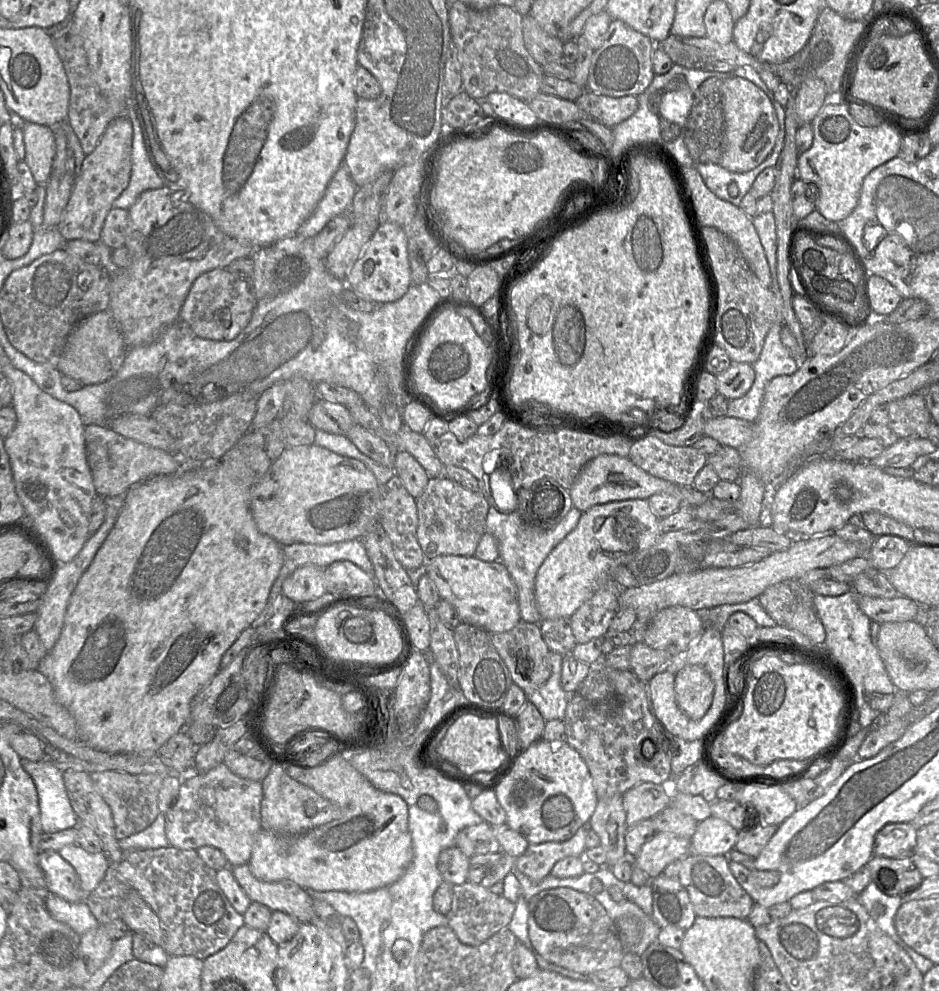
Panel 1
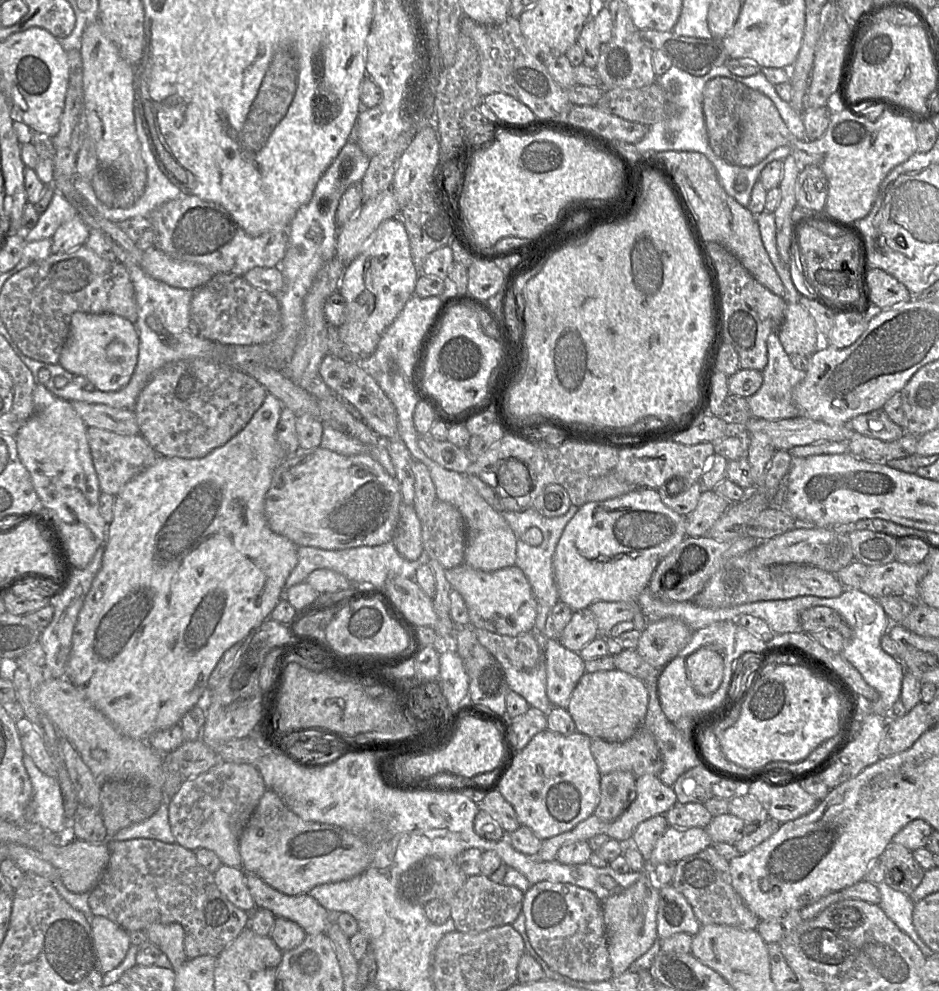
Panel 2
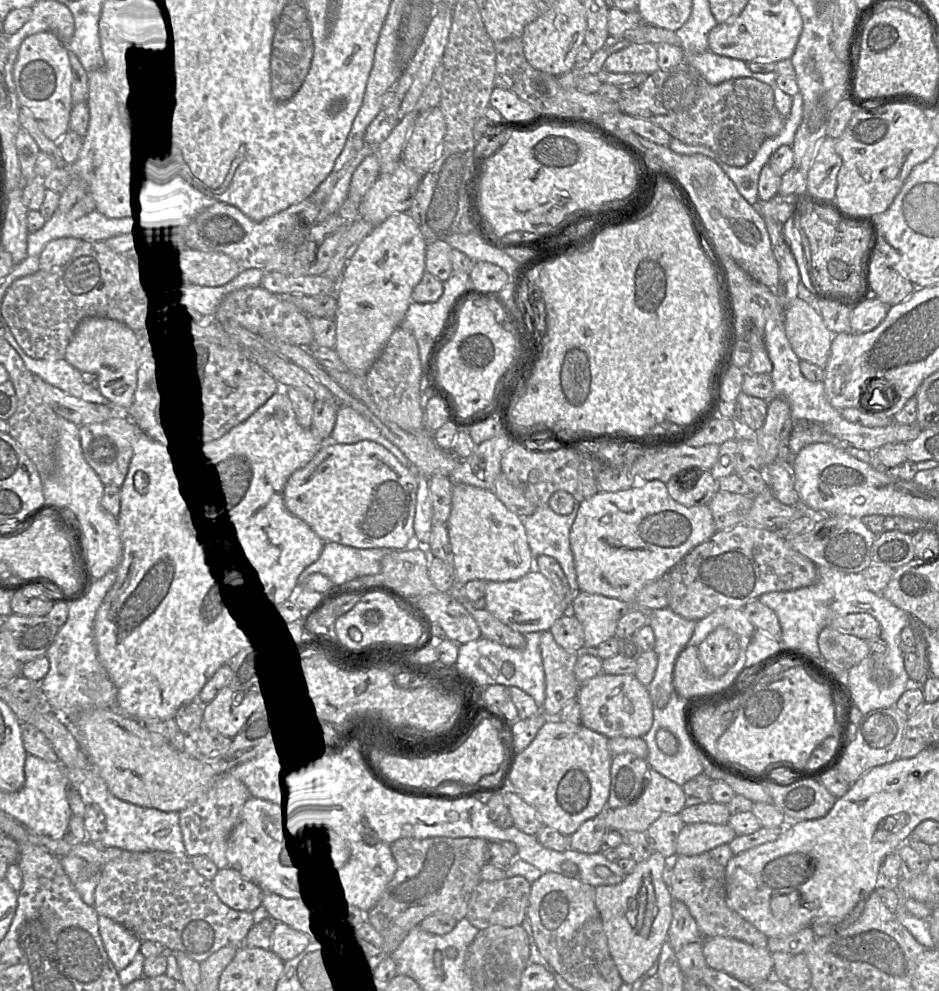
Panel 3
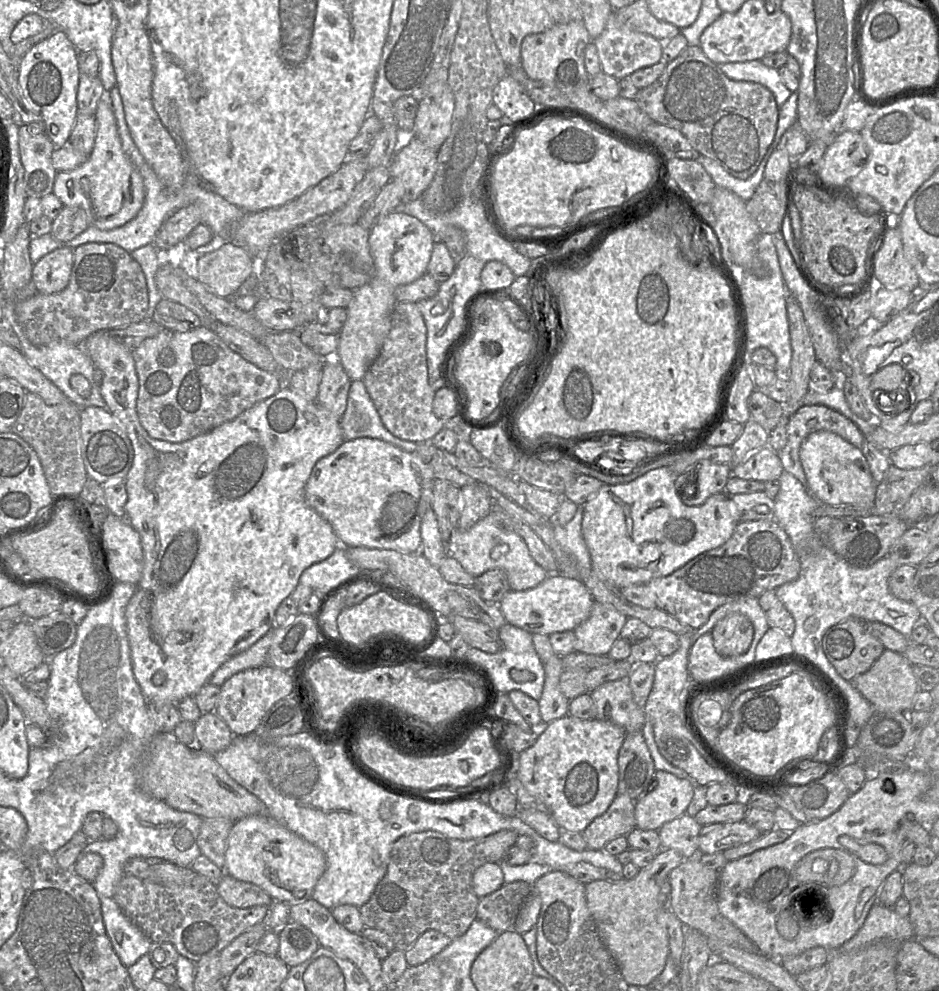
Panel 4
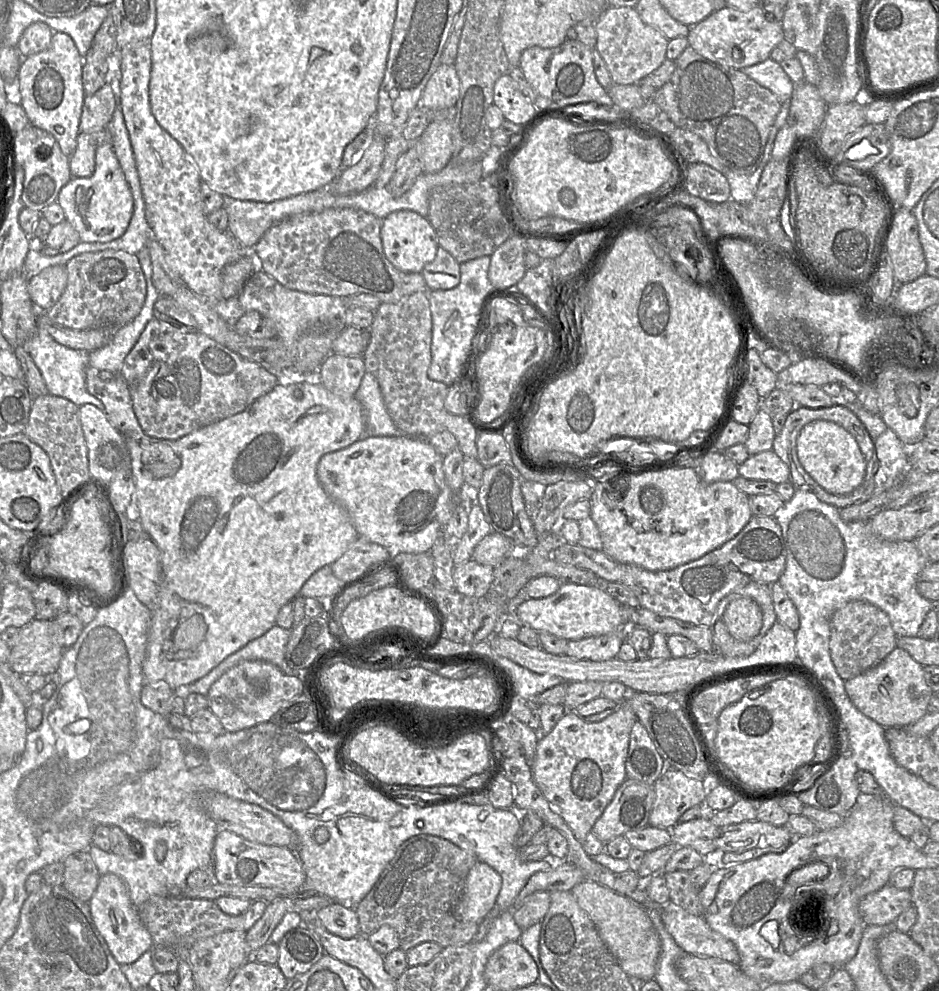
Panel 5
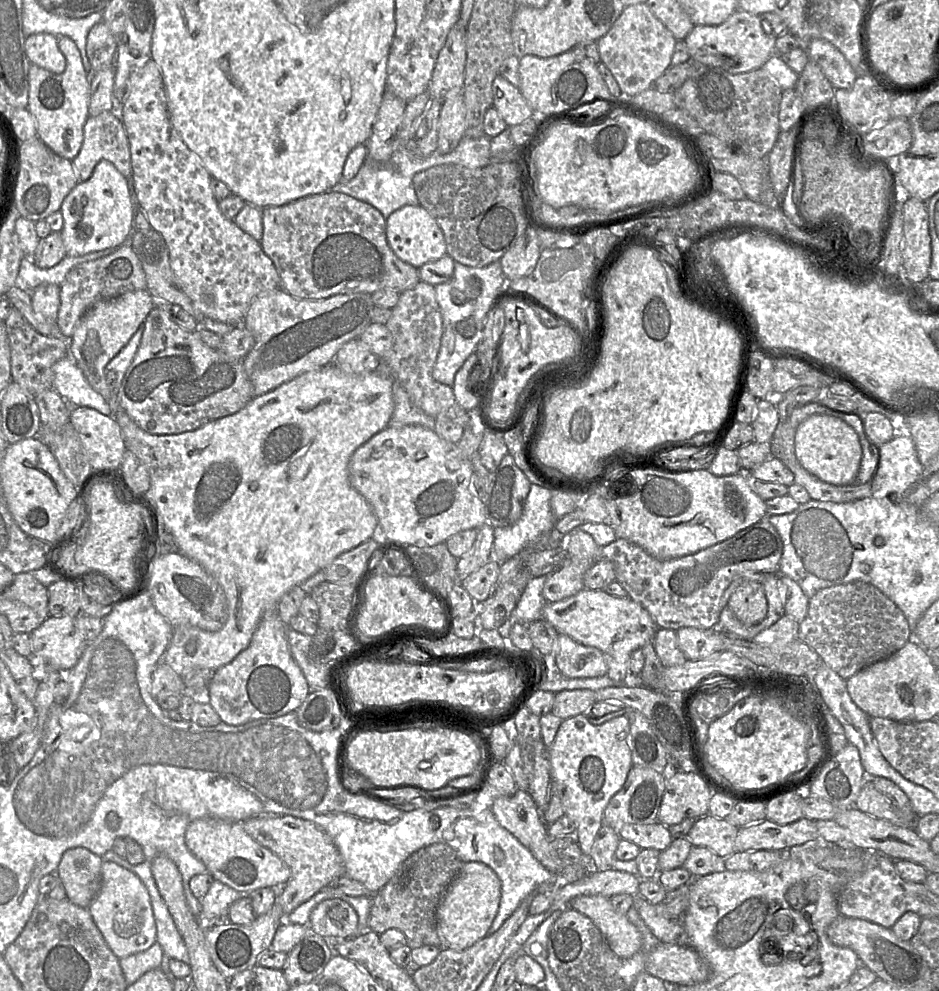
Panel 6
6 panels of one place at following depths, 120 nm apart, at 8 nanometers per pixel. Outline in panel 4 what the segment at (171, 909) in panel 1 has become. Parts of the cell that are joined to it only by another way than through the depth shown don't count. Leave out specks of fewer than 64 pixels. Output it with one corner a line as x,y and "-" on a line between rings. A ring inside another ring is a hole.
125,875
117,884
113,900
124,915
152,942
172,944
193,962
220,954
236,937
263,922
268,906
236,908
228,905
217,891
216,881
197,875
184,885
165,886

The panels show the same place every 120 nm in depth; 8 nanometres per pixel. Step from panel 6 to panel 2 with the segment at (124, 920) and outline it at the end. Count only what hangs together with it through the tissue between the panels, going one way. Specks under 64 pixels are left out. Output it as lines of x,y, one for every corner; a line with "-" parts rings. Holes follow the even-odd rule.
93,916
90,925
104,974
116,968
123,961
131,946
131,941
126,930
105,917

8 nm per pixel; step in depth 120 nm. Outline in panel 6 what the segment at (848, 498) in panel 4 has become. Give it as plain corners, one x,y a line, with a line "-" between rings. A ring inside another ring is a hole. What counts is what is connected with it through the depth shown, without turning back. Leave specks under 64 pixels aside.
813,414
804,419
795,435
796,456
801,465
823,482
852,485
862,460
862,447
856,431
844,420
828,414

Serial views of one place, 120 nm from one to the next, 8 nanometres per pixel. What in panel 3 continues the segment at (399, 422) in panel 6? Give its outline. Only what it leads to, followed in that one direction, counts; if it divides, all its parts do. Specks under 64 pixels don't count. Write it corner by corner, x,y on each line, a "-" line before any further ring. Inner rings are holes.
340,405
336,423
328,442
353,444
363,440
377,442
389,450
401,464
411,467
405,454
392,442
386,439
379,430
365,417
346,405

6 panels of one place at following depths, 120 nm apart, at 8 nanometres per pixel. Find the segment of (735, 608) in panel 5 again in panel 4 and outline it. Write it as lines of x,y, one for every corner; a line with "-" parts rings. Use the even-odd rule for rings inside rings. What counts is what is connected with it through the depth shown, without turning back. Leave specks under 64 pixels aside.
730,613
716,623
711,634
716,652
730,658
747,652
753,641
754,627
746,616

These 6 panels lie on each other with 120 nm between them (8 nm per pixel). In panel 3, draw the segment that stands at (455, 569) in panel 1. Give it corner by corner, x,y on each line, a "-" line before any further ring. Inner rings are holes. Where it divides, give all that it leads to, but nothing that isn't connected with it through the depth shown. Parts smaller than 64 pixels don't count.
535,569
515,581
487,582
485,609
499,621
523,635
549,631
553,623
567,613
563,612
563,603
551,582

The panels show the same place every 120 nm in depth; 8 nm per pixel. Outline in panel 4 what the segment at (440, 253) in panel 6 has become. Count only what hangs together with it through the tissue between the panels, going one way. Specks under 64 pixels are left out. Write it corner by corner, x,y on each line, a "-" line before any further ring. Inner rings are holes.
391,212
371,229
369,233
369,247
374,260
374,275
368,283
353,290
354,294
353,298
349,303
349,305
347,306
347,319
339,333
339,345
337,352
335,356
331,358
331,360
326,360
326,361
338,361
342,365
342,367
344,368
344,370
346,371
347,375
350,377
351,380
363,380
368,368
378,357
382,345
391,329
392,312
397,303
395,298
395,290
398,286
414,282
427,272
427,267
431,258
434,243
435,243
435,236
429,230
429,228
417,218
407,215
405,213

